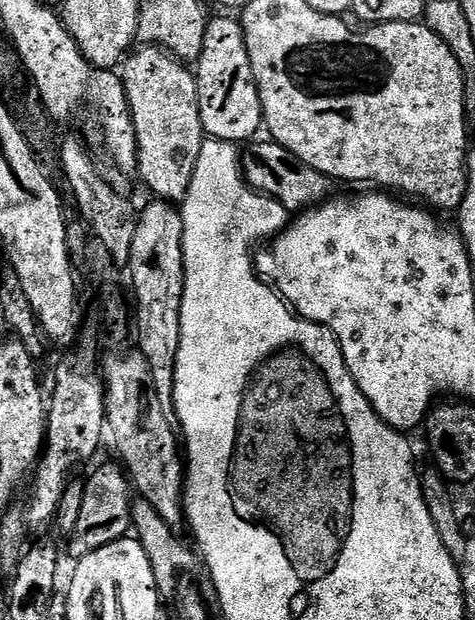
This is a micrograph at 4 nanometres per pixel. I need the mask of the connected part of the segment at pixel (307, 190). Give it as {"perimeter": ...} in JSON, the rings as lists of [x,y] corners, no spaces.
{"perimeter":[[[256,141],[254,144],[248,145],[241,154],[245,181],[251,189],[257,191],[258,194],[277,199],[289,212],[302,212],[324,201],[332,193],[332,179],[309,168],[309,164],[305,164],[305,160],[293,156],[293,152],[289,152],[289,148],[285,148],[280,142],[266,141]]]}

